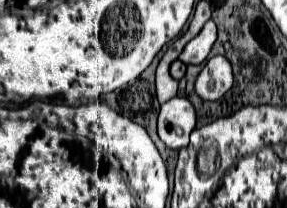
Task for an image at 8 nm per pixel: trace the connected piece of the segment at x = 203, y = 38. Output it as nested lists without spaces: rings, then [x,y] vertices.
[[[209,19],[207,23],[205,23],[205,27],[199,31],[199,35],[197,37],[193,37],[187,45],[185,45],[185,49],[181,51],[181,61],[185,63],[185,65],[189,65],[189,63],[203,63],[205,59],[207,59],[207,55],[209,55],[209,51],[211,51],[211,47],[213,47],[213,43],[215,43],[215,39],[217,39],[217,27],[215,27],[215,23]]]

